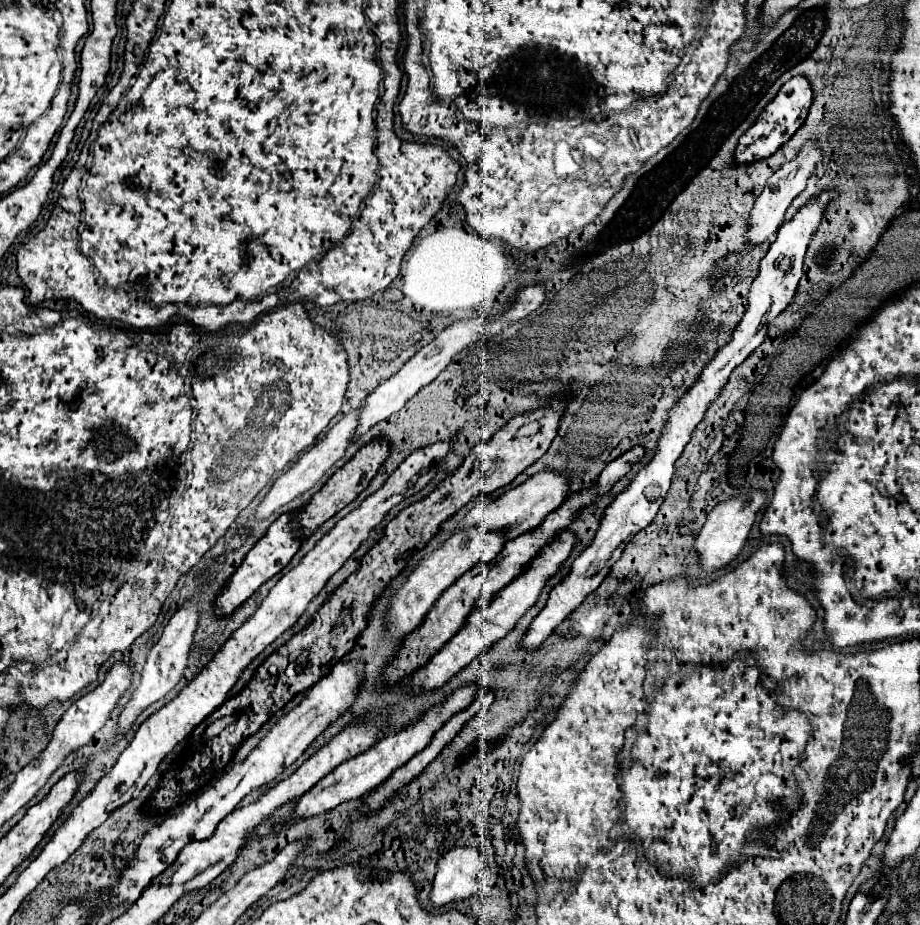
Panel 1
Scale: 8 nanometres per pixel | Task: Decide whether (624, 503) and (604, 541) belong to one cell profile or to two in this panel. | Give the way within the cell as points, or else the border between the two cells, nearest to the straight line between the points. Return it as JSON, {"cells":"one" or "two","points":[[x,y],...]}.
{"cells":"one","points":[[614,522]]}

